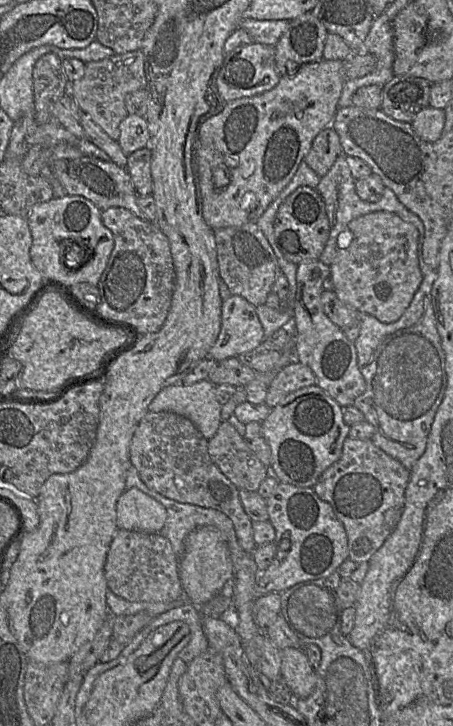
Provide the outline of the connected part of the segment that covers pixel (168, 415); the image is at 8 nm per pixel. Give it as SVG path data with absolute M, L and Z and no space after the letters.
M147 412L140 420L131 440L130 462L141 480L151 489L180 503L212 508L224 513L233 523L241 548L252 553L256 547L252 521L246 514L239 490L211 461L208 440L187 418L172 412Z

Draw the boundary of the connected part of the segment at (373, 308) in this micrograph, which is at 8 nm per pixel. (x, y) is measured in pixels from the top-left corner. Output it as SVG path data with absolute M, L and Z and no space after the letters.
M371 212L351 220L338 235L336 243L338 248L329 266L329 278L337 297L359 314L369 314L380 322L391 323L399 319L422 281L418 263L418 232L415 226L390 212Z

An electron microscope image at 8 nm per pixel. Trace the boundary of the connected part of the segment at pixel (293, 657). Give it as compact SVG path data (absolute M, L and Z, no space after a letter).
M288 647L281 651L281 676L295 698L306 698L314 690L316 671L302 648Z

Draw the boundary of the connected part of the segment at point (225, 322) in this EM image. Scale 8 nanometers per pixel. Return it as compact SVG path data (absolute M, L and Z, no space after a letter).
M231 295L222 301L220 331L208 357L216 362L238 357L264 340L256 307L241 296Z

